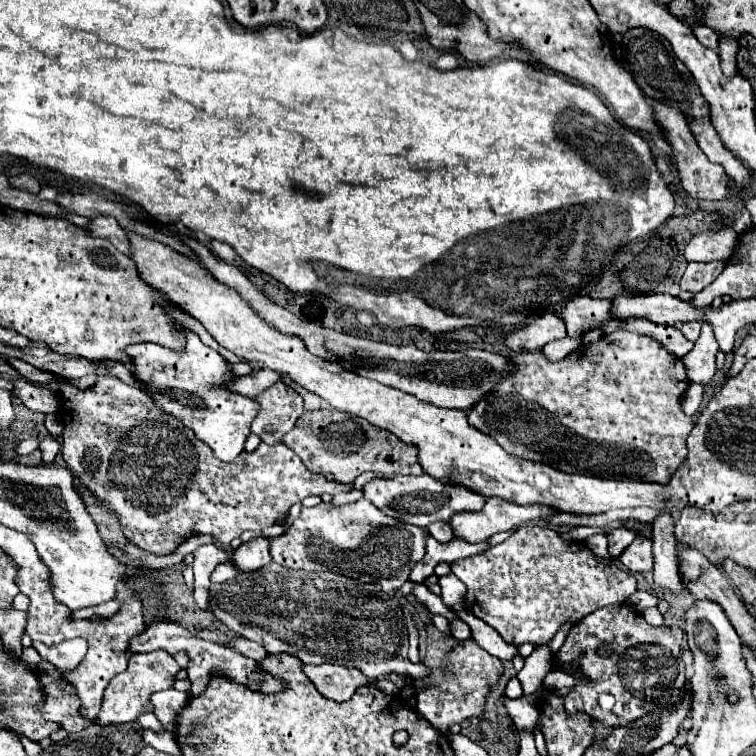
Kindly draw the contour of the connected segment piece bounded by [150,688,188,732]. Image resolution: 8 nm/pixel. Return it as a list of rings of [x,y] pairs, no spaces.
[[[168,688],[168,690],[162,690],[162,692],[154,692],[150,694],[150,702],[152,702],[152,708],[154,708],[154,714],[156,718],[160,720],[160,724],[174,732],[176,730],[176,712],[182,704],[186,704],[186,694],[178,692],[176,688]]]

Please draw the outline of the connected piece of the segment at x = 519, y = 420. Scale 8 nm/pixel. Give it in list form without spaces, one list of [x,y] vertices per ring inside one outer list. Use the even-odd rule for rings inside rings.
[[[618,330],[602,336],[594,344],[580,346],[560,362],[546,360],[540,350],[514,354],[510,360],[516,370],[504,372],[502,380],[482,396],[468,414],[470,426],[492,436],[508,454],[568,474],[658,484],[664,484],[688,454],[686,438],[692,432],[694,422],[680,406],[682,396],[690,386],[686,368],[680,358],[672,356],[654,338]]]

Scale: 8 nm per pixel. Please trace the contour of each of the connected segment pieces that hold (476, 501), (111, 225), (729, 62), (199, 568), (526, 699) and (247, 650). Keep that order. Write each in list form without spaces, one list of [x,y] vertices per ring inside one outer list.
[[[428,474],[422,476],[396,476],[394,480],[372,480],[364,486],[364,498],[368,498],[374,506],[412,506],[412,512],[396,510],[396,516],[406,520],[414,518],[416,514],[428,514],[428,524],[444,520],[450,522],[450,518],[456,512],[474,512],[482,510],[486,504],[486,496],[476,494],[464,486],[446,486],[442,480],[436,480]]]
[[[104,214],[102,216],[92,216],[86,232],[94,238],[104,238],[104,240],[112,242],[114,248],[118,248],[122,254],[128,254],[130,244],[126,240],[124,230],[118,226],[114,216],[104,216]]]
[[[720,36],[718,38],[718,56],[720,56],[720,66],[726,78],[736,76],[736,54],[738,54],[738,42],[730,36]]]
[[[200,546],[194,552],[194,600],[196,606],[206,610],[208,608],[208,588],[210,588],[210,574],[220,562],[226,562],[228,554],[218,546]]]
[[[504,696],[502,700],[504,700],[508,714],[514,720],[514,726],[518,730],[526,730],[526,732],[534,734],[536,722],[538,722],[538,698],[536,696],[520,696],[516,700],[510,700]]]
[[[246,638],[230,640],[230,642],[226,642],[224,646],[232,648],[232,650],[240,650],[240,654],[244,654],[246,658],[252,658],[252,660],[262,660],[264,654],[266,654],[266,650],[264,650],[260,644],[250,642],[250,640],[246,640]]]

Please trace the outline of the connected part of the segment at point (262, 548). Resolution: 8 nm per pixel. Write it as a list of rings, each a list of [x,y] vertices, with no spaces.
[[[258,536],[258,538],[252,538],[250,542],[242,542],[240,548],[234,550],[232,560],[242,572],[252,572],[256,568],[266,566],[272,560],[270,558],[270,540],[264,536]]]

